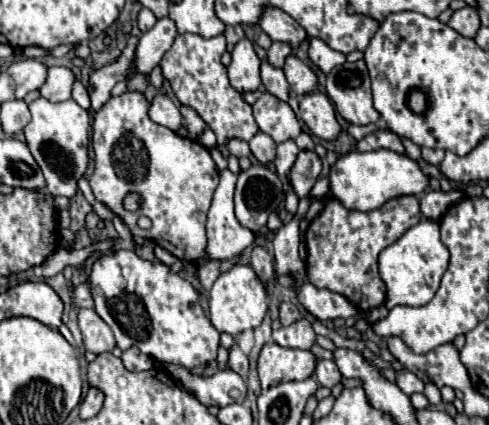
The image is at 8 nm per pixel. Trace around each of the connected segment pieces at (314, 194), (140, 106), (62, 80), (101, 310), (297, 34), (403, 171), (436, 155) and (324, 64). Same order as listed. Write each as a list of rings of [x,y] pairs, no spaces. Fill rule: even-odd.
[[[324,176],[317,180],[316,184],[313,186],[308,196],[316,199],[321,199],[328,193],[328,191],[329,191],[329,178],[328,176]]]
[[[124,92],[118,98],[110,98],[96,112],[92,146],[96,156],[90,188],[96,200],[120,216],[132,234],[156,242],[178,260],[200,262],[208,258],[206,216],[220,172],[204,146],[176,136],[166,126],[154,124],[148,118],[148,100],[140,92]],[[130,192],[140,196],[140,208],[136,212],[124,208],[124,200]],[[140,216],[152,220],[150,230],[138,228],[136,222]]]
[[[52,66],[48,70],[48,82],[40,88],[40,94],[50,102],[62,102],[72,96],[72,86],[76,82],[76,74],[66,66]]]
[[[120,250],[114,256],[102,256],[94,262],[90,286],[96,302],[94,310],[112,328],[122,352],[138,346],[158,362],[184,368],[216,360],[220,332],[206,318],[198,292],[184,278],[168,272],[168,266],[162,262],[152,264],[132,250]]]
[[[266,8],[264,16],[260,20],[260,26],[274,42],[284,42],[294,52],[304,40],[308,40],[304,28],[294,18],[290,18],[288,14],[284,14],[282,10],[276,10],[276,8]]]
[[[374,150],[374,152],[348,152],[330,170],[330,192],[336,200],[340,200],[350,210],[376,210],[384,206],[388,200],[408,194],[426,192],[430,176],[424,174],[420,164],[406,154],[398,154],[392,150]]]
[[[422,148],[422,158],[424,162],[432,164],[432,166],[438,166],[444,158],[444,150],[434,150],[434,148]]]
[[[312,38],[312,40],[310,40],[310,50],[308,50],[308,54],[310,54],[310,60],[312,60],[324,74],[328,74],[334,66],[346,62],[346,56],[344,56],[344,54],[340,54],[338,50],[332,50],[328,44],[320,42],[318,38]]]

